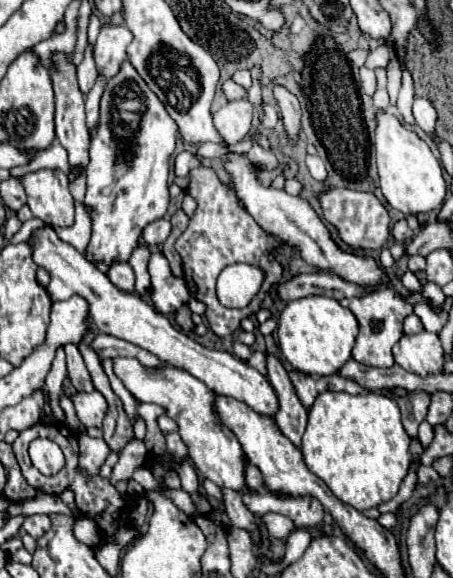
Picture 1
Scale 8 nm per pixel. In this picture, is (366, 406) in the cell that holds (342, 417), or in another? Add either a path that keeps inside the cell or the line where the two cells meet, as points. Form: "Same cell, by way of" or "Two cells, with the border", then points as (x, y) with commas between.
Same cell, by way of (352, 412)

